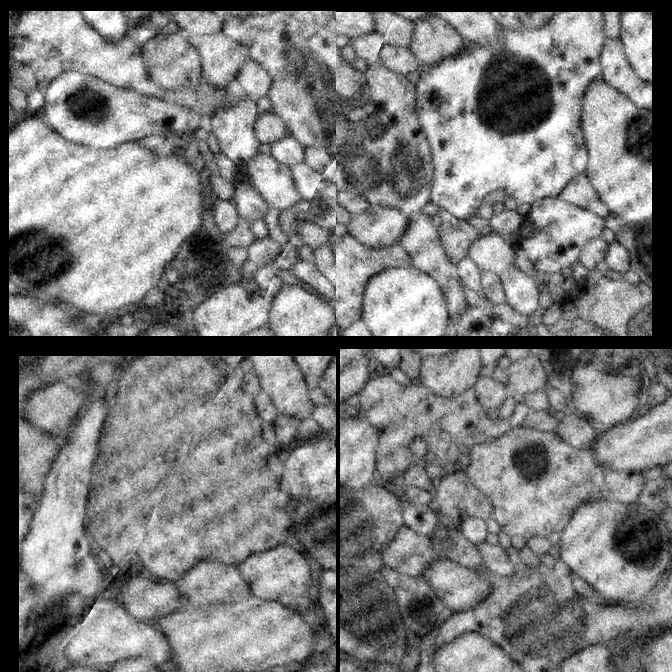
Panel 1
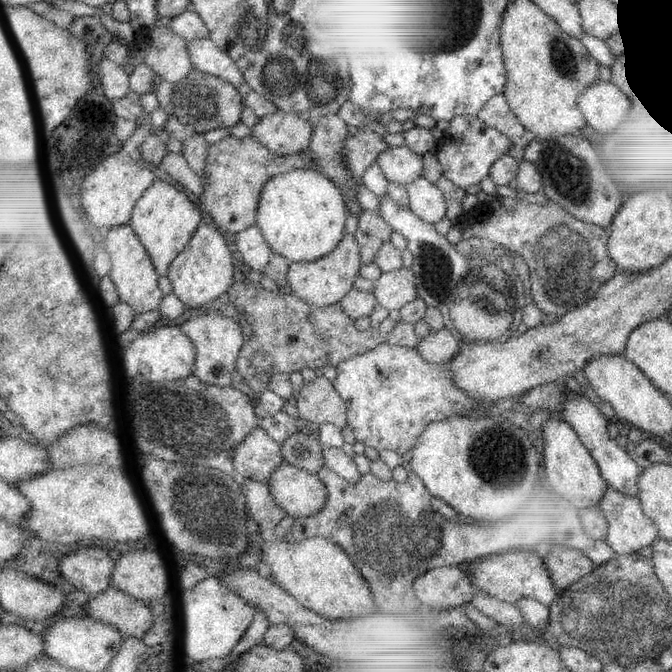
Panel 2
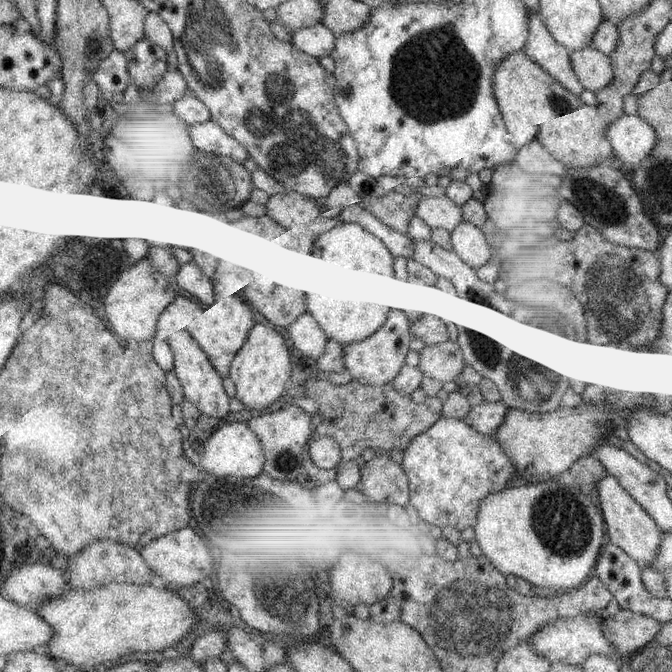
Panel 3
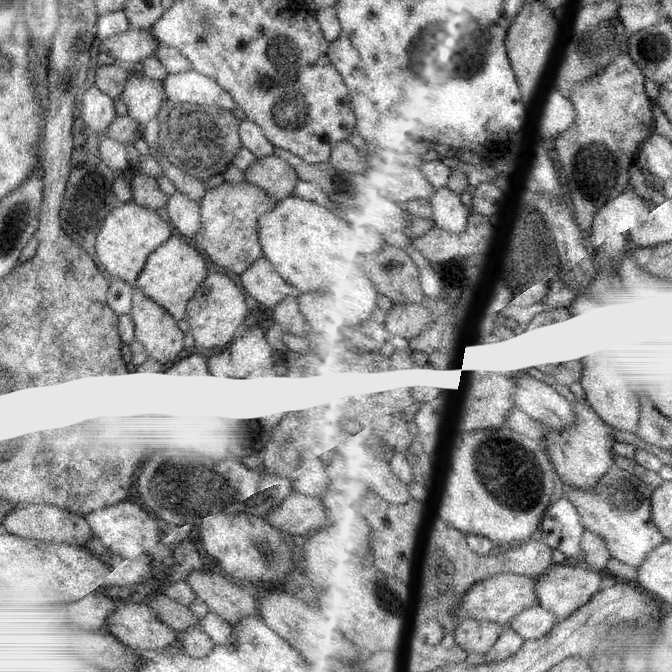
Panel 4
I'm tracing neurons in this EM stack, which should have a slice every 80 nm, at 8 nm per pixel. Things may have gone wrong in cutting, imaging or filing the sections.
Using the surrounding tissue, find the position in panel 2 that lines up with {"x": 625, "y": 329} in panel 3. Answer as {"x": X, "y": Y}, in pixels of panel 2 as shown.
{"x": 572, "y": 298}

